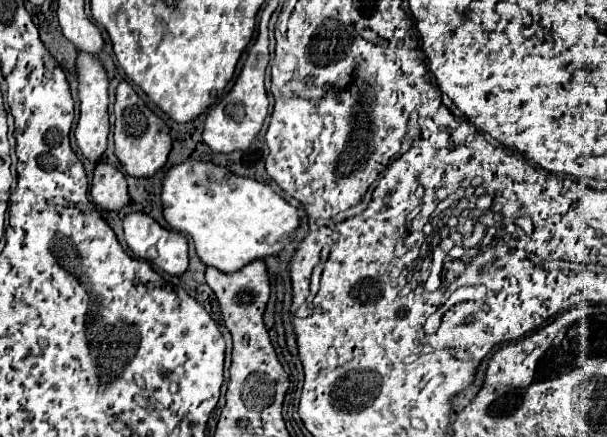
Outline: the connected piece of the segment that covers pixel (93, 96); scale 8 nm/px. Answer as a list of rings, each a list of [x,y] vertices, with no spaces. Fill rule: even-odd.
[[[79,53],[79,99],[81,99],[81,117],[75,129],[75,141],[79,151],[91,163],[97,163],[105,149],[107,149],[107,135],[109,135],[109,95],[107,95],[107,73],[101,63],[87,53]]]

